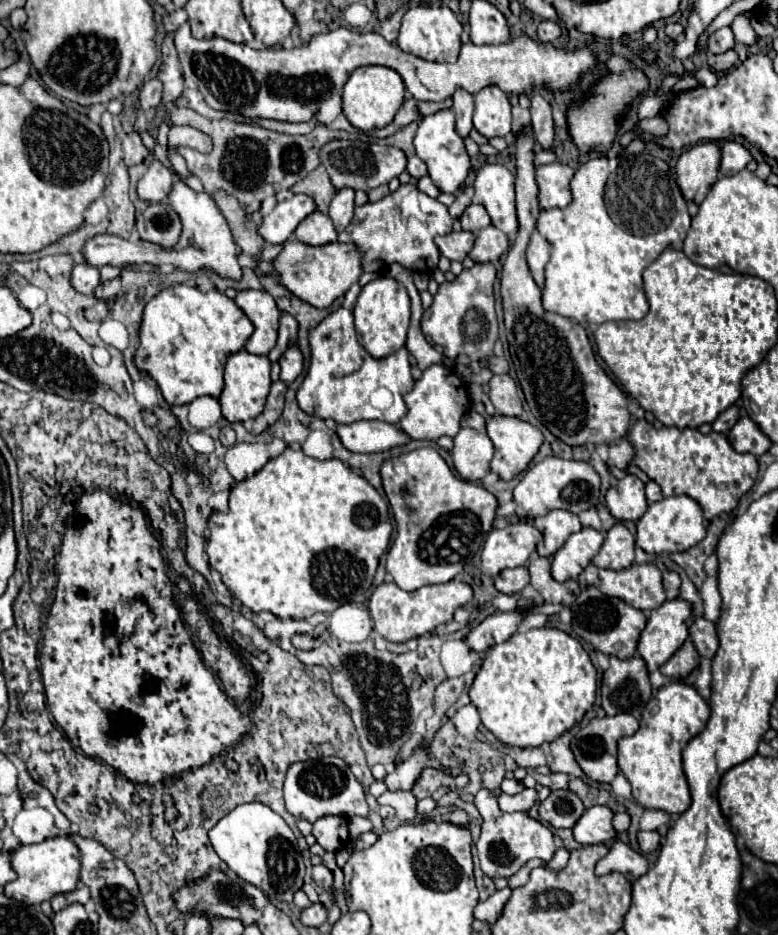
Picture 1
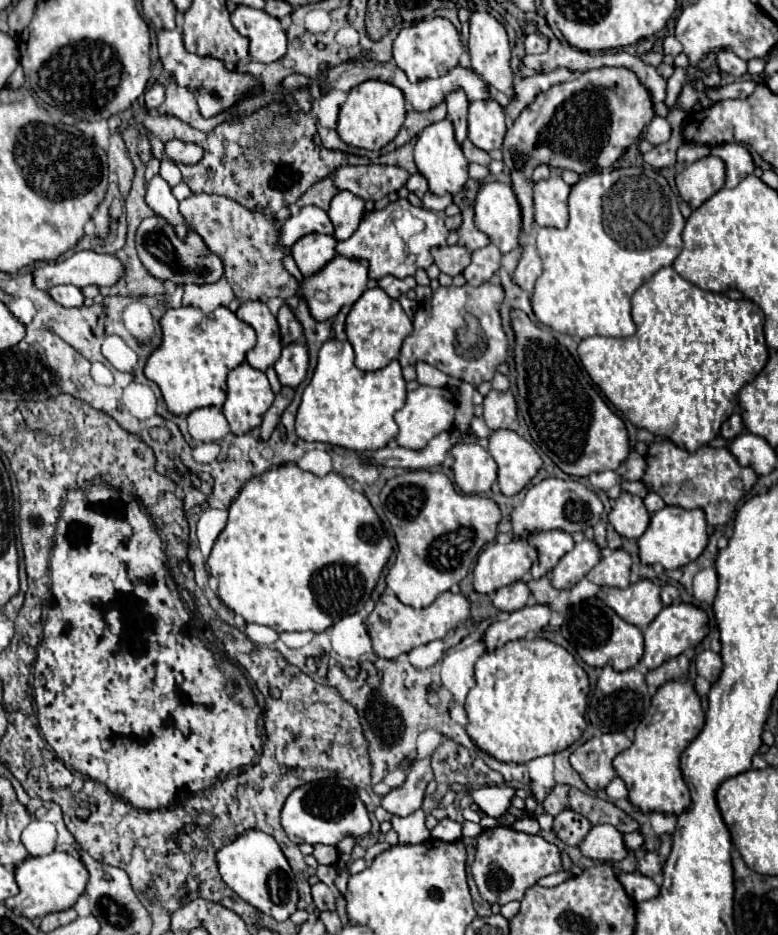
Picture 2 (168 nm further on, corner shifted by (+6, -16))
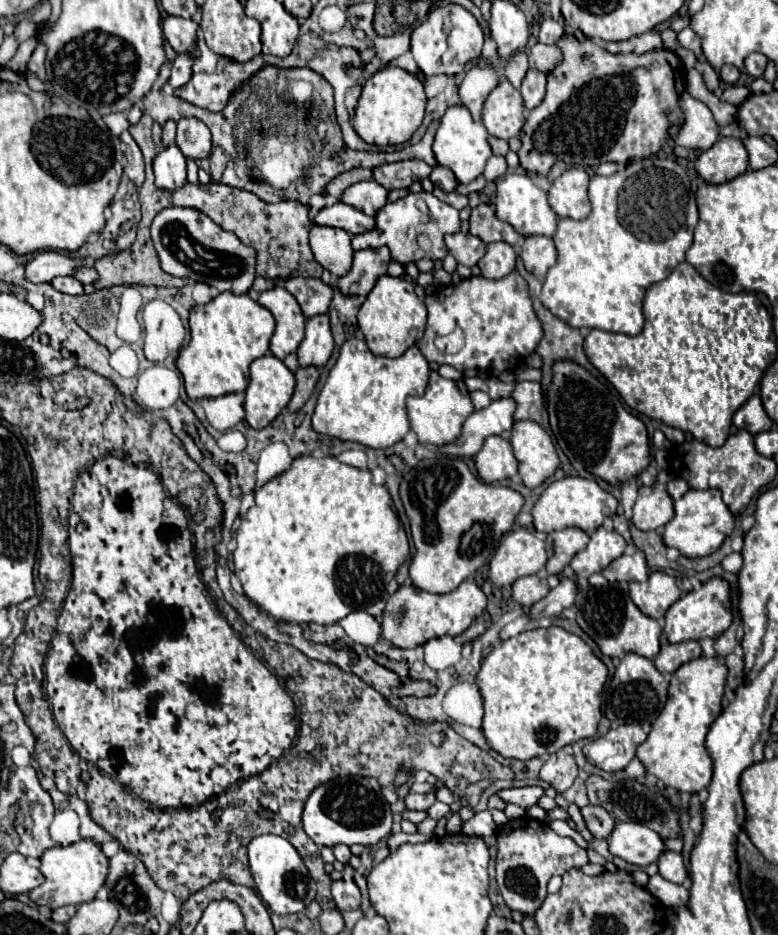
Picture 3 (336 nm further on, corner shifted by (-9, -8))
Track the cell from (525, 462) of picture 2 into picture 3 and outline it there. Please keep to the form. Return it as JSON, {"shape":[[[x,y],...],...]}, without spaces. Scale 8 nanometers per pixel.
{"shape":[[[532,420],[516,422],[510,444],[520,464],[520,476],[528,488],[536,488],[554,476],[560,460],[552,438],[540,424]]]}

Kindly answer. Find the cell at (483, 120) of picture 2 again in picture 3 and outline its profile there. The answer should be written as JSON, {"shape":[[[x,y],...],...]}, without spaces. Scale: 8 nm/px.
{"shape":[[[502,80],[484,102],[482,122],[488,134],[510,140],[524,126],[524,100],[508,80]]]}

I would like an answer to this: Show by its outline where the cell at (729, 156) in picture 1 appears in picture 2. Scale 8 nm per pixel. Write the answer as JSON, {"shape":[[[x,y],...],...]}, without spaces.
{"shape":[[[721,144],[711,150],[725,162],[725,188],[735,188],[745,176],[753,174],[755,166],[751,154],[741,144]]]}

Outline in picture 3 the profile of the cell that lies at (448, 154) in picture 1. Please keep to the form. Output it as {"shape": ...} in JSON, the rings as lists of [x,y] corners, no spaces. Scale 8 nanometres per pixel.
{"shape":[[[452,106],[440,120],[440,128],[434,140],[434,154],[440,166],[448,166],[456,174],[460,184],[468,184],[484,172],[486,160],[492,156],[492,150],[488,146],[488,132],[480,122],[472,120],[468,108]]]}

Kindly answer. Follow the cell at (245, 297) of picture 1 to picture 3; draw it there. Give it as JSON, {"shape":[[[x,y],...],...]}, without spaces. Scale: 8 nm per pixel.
{"shape":[[[276,286],[262,292],[258,302],[274,314],[276,332],[270,340],[270,350],[276,358],[284,360],[288,354],[298,350],[304,338],[306,318],[300,310],[300,304],[284,286]]]}

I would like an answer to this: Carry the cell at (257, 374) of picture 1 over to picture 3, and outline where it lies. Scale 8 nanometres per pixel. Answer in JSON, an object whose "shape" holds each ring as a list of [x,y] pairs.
{"shape":[[[270,352],[254,360],[250,366],[250,384],[246,388],[246,402],[244,402],[246,422],[256,430],[266,428],[286,408],[286,404],[294,394],[294,386],[296,386],[294,374],[286,368],[282,360],[276,360],[276,356],[272,356]]]}

